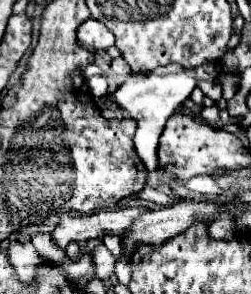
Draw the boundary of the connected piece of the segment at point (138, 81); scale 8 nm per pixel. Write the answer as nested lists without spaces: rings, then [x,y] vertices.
[[[205,63],[205,65],[201,65],[201,69],[183,69],[179,73],[161,75],[161,77],[155,73],[135,73],[115,93],[95,99],[95,103],[103,111],[107,101],[115,101],[121,109],[125,109],[129,113],[131,119],[135,119],[137,123],[137,130],[133,137],[135,151],[141,157],[141,161],[145,163],[147,171],[155,171],[159,165],[157,147],[159,147],[159,137],[165,127],[165,121],[177,111],[179,105],[183,105],[185,99],[189,99],[191,91],[197,87],[199,81],[217,81],[219,73],[221,73],[219,63]]]

